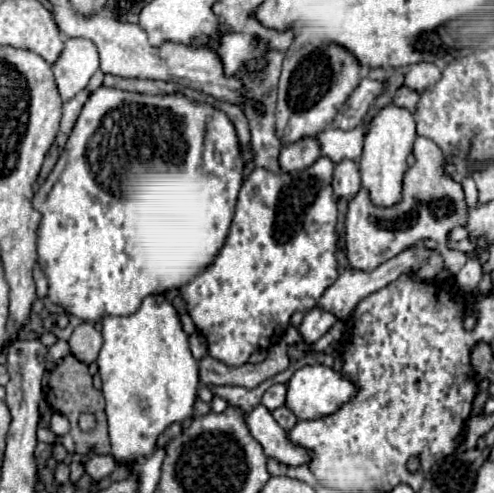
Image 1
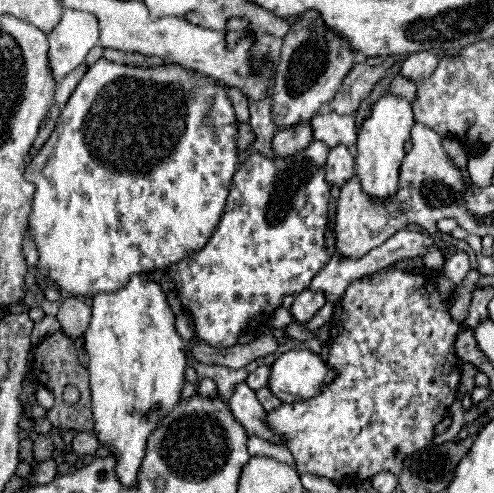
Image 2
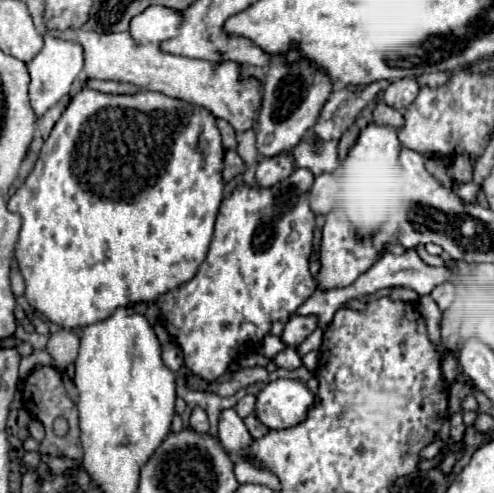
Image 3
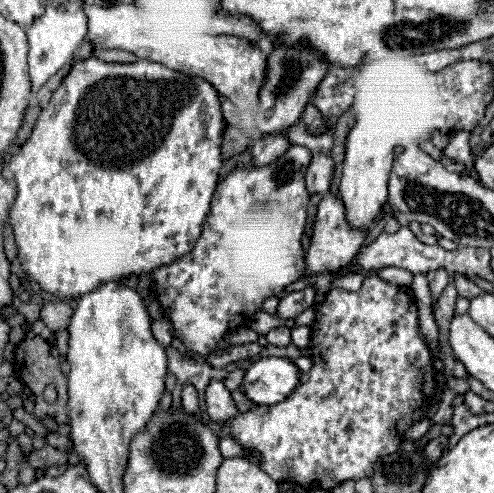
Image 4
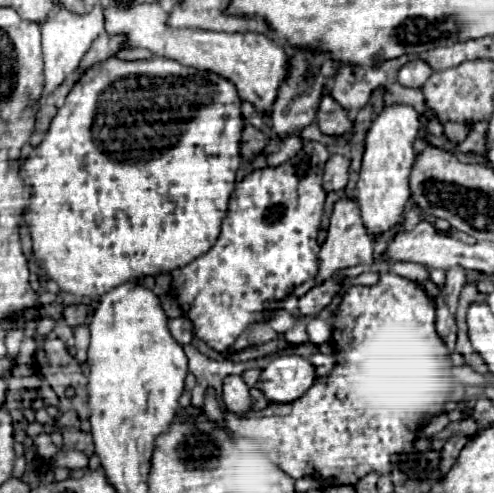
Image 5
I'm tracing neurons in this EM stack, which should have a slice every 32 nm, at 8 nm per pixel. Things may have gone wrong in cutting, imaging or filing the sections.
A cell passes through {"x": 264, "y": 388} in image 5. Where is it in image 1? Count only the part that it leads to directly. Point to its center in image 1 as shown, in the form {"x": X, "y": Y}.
{"x": 316, "y": 391}

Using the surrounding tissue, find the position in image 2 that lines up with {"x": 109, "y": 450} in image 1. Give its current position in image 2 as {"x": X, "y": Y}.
{"x": 93, "y": 425}

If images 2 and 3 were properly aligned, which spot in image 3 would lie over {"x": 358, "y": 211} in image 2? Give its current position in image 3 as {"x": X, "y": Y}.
{"x": 344, "y": 237}

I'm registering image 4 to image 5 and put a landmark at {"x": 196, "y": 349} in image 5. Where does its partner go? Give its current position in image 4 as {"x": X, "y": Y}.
{"x": 176, "y": 351}

